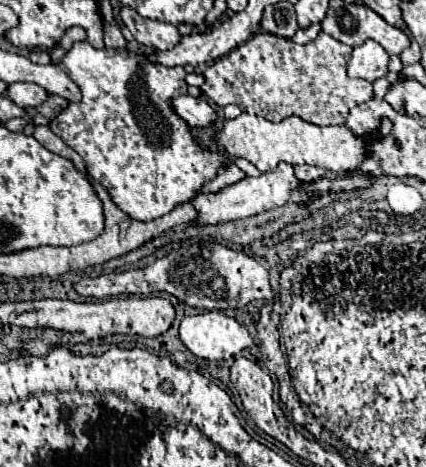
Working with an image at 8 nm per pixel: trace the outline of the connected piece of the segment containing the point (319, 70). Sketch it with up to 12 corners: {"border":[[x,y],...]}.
{"border":[[257,32],[201,92],[269,122],[343,124],[373,98],[347,44]]}

